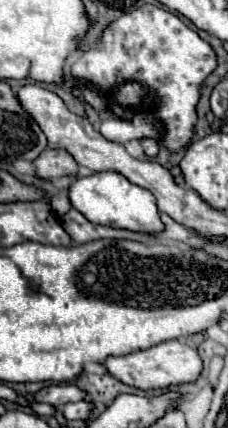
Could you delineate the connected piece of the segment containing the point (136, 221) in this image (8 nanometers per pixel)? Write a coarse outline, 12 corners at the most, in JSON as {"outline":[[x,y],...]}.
{"outline":[[118,171],[76,177],[68,199],[88,221],[156,233],[154,195]]}

